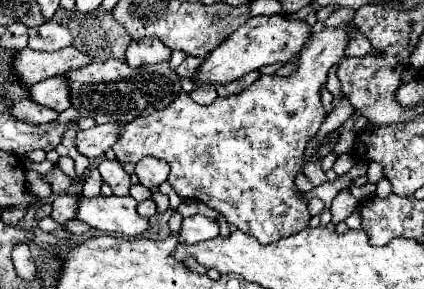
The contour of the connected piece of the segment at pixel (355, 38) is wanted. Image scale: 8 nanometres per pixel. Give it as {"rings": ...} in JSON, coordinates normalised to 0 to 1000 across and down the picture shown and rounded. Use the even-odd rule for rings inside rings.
{"rings":[[[849,104],[830,111],[830,118],[825,118],[825,152],[821,152],[821,166],[816,166],[816,194],[863,194],[863,187],[873,187],[873,180],[882,180],[882,166],[877,166],[877,152],[868,145],[868,131],[863,131]]]}

